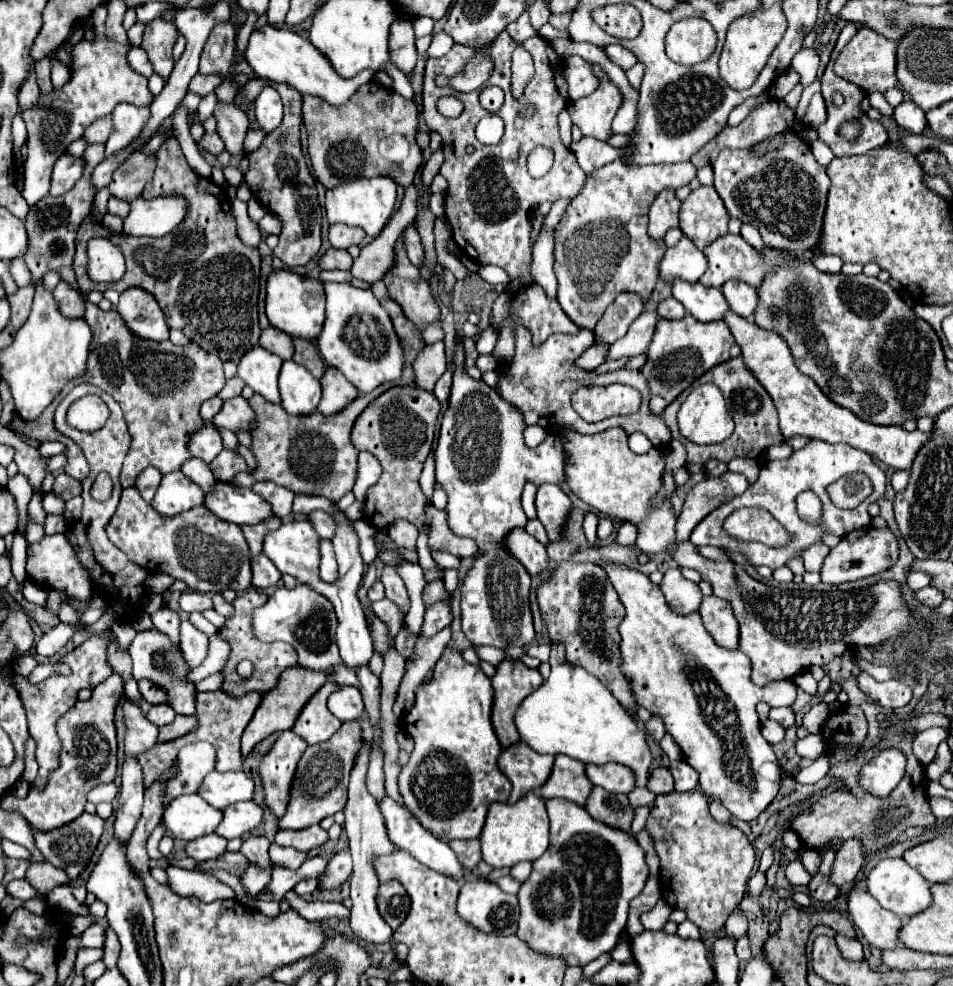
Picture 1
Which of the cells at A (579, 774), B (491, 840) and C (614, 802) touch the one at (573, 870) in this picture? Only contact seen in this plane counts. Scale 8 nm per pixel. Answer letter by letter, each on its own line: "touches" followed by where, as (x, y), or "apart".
A: touches (567, 800)
B: touches (548, 831)
C: touches (604, 822)

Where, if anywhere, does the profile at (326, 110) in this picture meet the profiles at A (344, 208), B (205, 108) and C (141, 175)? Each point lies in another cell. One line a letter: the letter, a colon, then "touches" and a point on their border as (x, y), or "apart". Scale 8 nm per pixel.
A: touches (366, 177)
B: apart
C: apart

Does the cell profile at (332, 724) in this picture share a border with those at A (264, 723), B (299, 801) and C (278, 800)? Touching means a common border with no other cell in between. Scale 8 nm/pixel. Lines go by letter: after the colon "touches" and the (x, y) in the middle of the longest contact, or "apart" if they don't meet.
A: touches (307, 702)
B: touches (326, 739)
C: touches (300, 737)

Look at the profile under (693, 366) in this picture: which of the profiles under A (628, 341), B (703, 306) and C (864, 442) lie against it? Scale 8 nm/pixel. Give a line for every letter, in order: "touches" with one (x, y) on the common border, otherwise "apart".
A: touches (653, 335)
B: touches (700, 320)
C: touches (733, 336)

